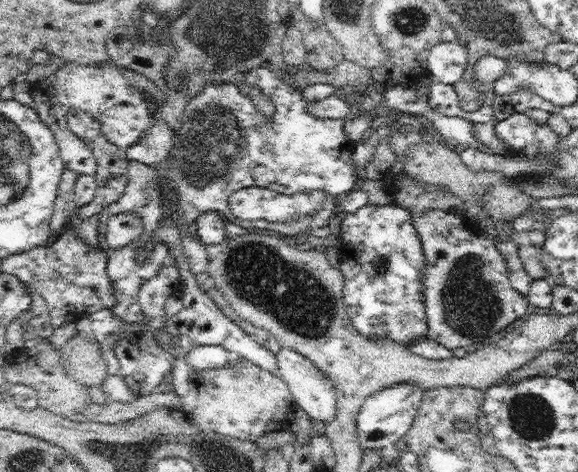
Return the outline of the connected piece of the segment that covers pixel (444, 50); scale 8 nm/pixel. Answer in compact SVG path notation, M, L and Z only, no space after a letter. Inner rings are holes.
M460 41L438 43L430 49L426 59L428 74L436 82L454 85L458 83L468 63L468 50Z

